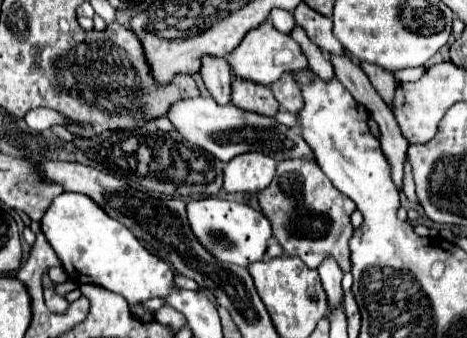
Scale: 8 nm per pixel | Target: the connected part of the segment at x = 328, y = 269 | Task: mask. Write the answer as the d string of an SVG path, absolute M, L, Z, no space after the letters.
M324 259L324 263L318 267L318 273L320 273L320 279L322 279L322 287L328 295L328 309L334 309L336 305L342 303L342 297L344 297L344 291L342 291L342 269L336 265L334 259Z

